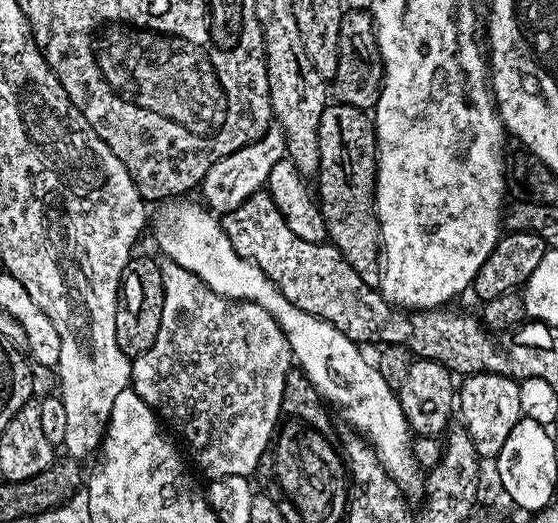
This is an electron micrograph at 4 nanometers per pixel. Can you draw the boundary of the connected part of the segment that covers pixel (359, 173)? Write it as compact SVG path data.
M327 105L320 116L318 151L316 197L322 208L327 239L364 281L377 283L380 278L380 235L374 208L374 179L378 139L374 137L373 117L360 108Z

